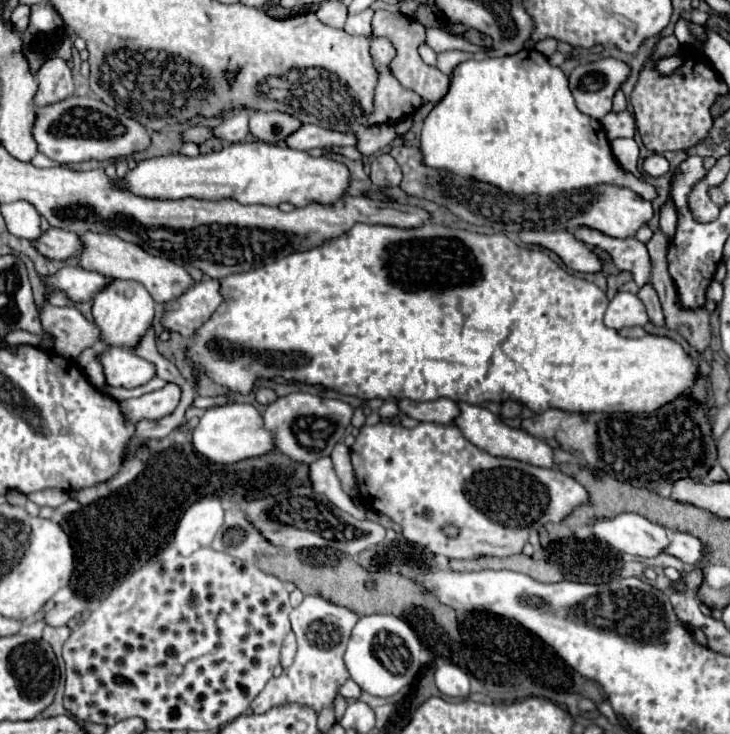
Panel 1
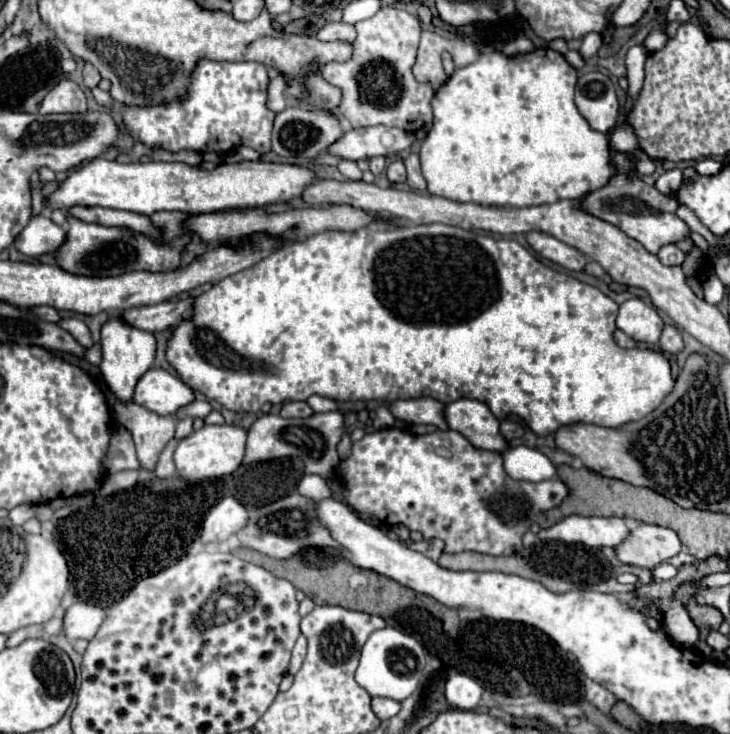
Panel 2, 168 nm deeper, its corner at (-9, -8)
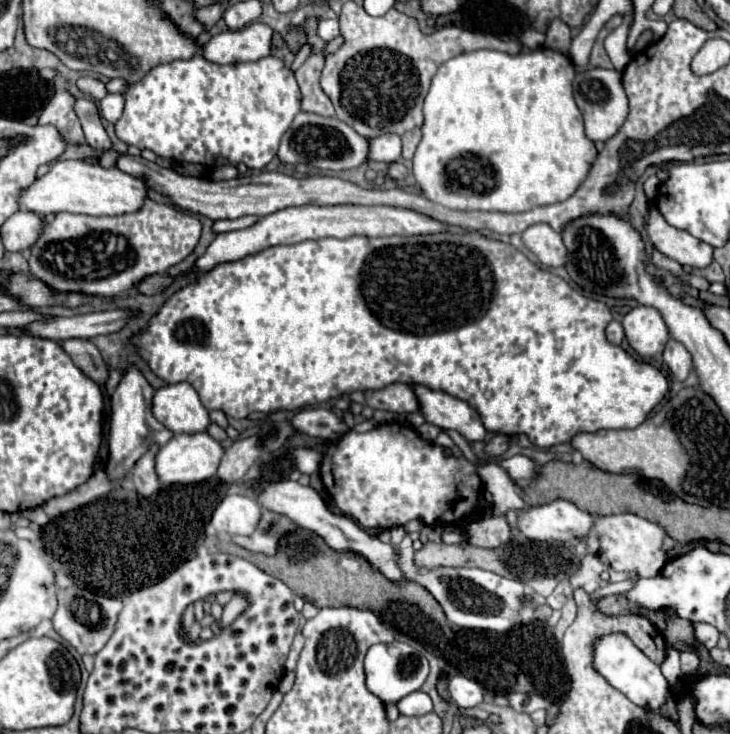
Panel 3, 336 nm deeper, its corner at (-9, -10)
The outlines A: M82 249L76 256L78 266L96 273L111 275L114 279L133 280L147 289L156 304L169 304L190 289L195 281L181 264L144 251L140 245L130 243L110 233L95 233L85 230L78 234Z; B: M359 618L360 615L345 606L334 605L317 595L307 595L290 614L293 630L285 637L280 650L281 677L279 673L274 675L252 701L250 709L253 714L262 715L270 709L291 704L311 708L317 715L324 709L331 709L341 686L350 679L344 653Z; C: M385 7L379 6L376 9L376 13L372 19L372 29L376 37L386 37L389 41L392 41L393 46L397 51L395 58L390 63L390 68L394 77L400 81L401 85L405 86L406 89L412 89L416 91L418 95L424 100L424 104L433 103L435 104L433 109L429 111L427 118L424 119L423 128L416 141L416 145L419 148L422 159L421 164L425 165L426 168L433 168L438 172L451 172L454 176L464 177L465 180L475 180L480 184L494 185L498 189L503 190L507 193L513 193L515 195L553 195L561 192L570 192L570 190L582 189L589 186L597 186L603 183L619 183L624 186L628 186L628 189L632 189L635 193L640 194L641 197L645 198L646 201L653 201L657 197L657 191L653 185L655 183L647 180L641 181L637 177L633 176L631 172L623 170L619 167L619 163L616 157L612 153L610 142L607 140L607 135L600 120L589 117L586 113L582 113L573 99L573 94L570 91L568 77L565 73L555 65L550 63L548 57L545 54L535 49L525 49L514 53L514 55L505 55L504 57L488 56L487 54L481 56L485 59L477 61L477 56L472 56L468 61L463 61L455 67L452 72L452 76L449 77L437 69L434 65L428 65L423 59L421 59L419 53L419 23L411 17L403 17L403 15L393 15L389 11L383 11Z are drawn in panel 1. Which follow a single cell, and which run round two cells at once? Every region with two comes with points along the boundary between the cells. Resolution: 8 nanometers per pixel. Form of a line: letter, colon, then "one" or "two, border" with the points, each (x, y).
A: one
B: two, border (292, 631), (297, 643), (294, 658), (289, 666), (280, 669)
C: two, border (450, 77), (448, 88), (435, 104)

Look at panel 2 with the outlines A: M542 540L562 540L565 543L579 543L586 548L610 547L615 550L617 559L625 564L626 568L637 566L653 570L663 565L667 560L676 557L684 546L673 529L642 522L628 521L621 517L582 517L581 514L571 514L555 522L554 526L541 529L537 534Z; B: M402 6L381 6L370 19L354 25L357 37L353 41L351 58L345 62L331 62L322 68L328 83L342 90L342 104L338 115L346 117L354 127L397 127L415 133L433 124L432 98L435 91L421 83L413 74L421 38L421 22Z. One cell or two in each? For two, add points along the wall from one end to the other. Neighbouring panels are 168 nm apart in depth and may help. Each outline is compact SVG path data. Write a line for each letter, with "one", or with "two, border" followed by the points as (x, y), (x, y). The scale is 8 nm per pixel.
A: two, border (630, 521), (630, 532), (620, 544), (613, 548)
B: one

